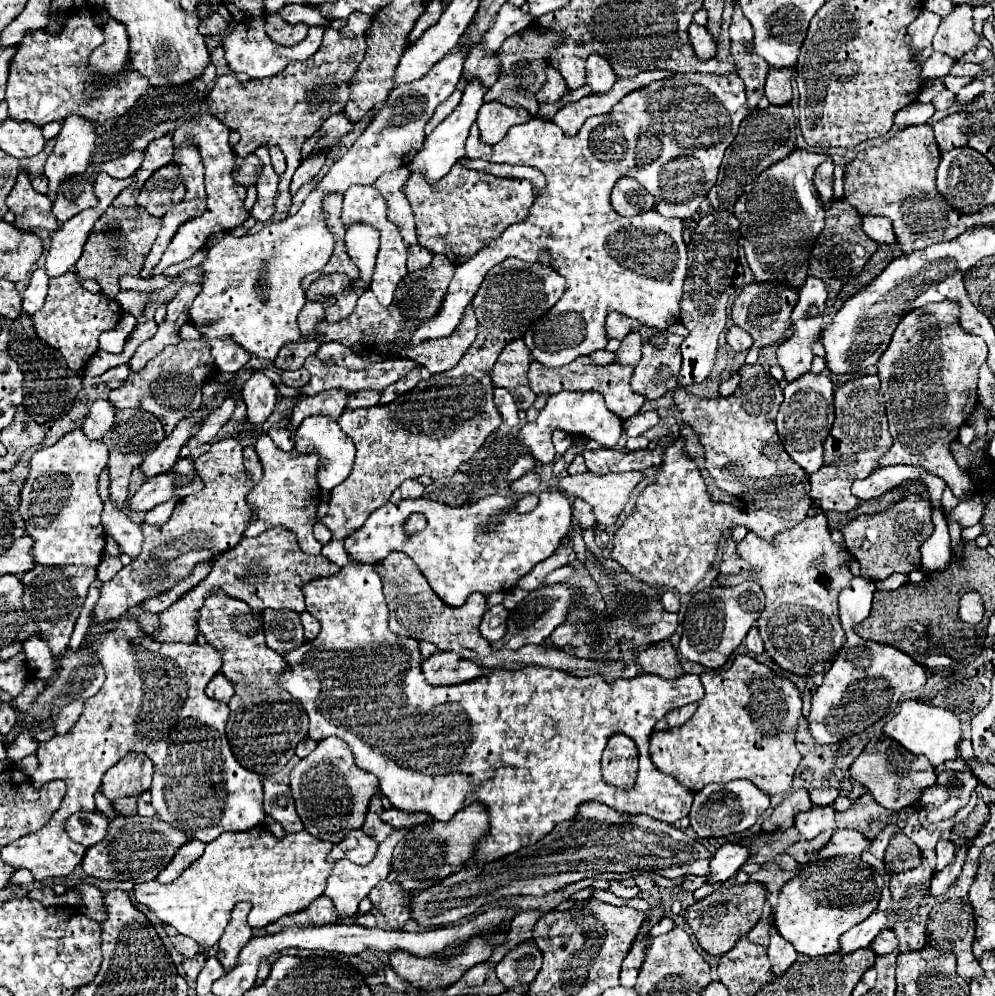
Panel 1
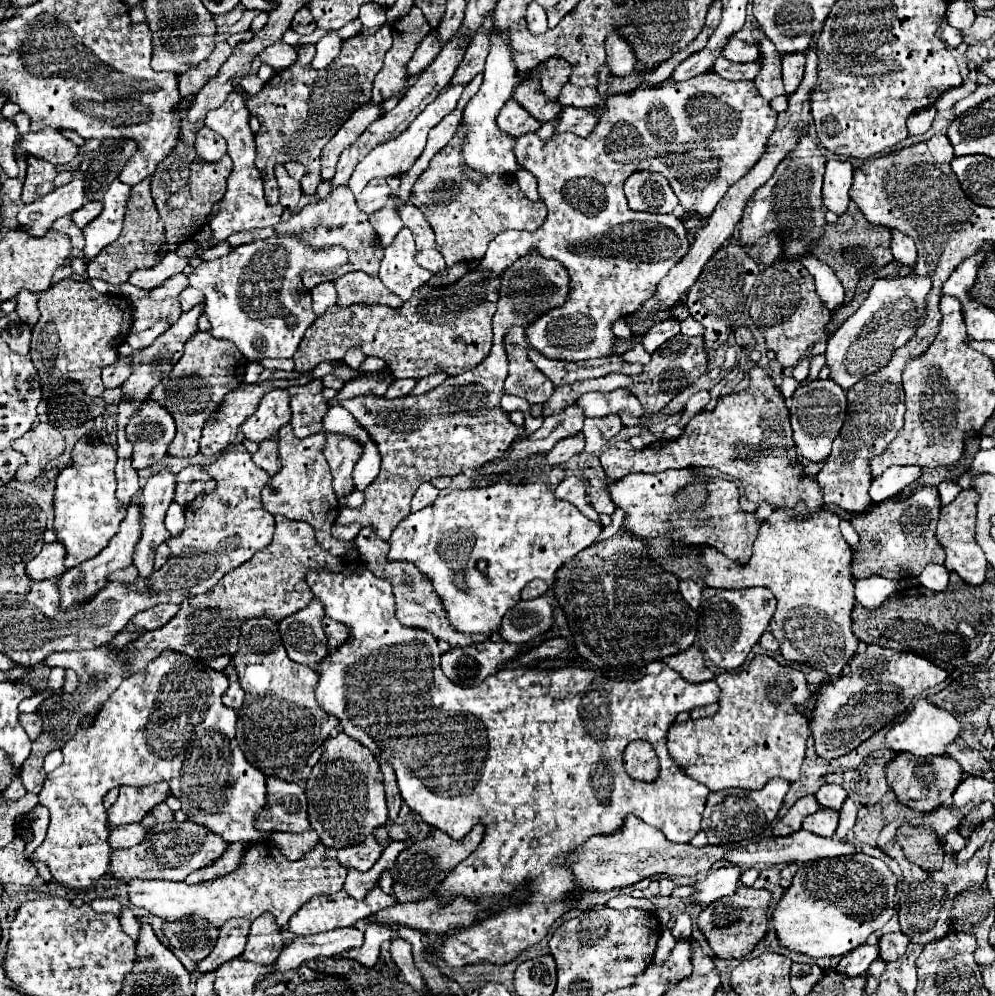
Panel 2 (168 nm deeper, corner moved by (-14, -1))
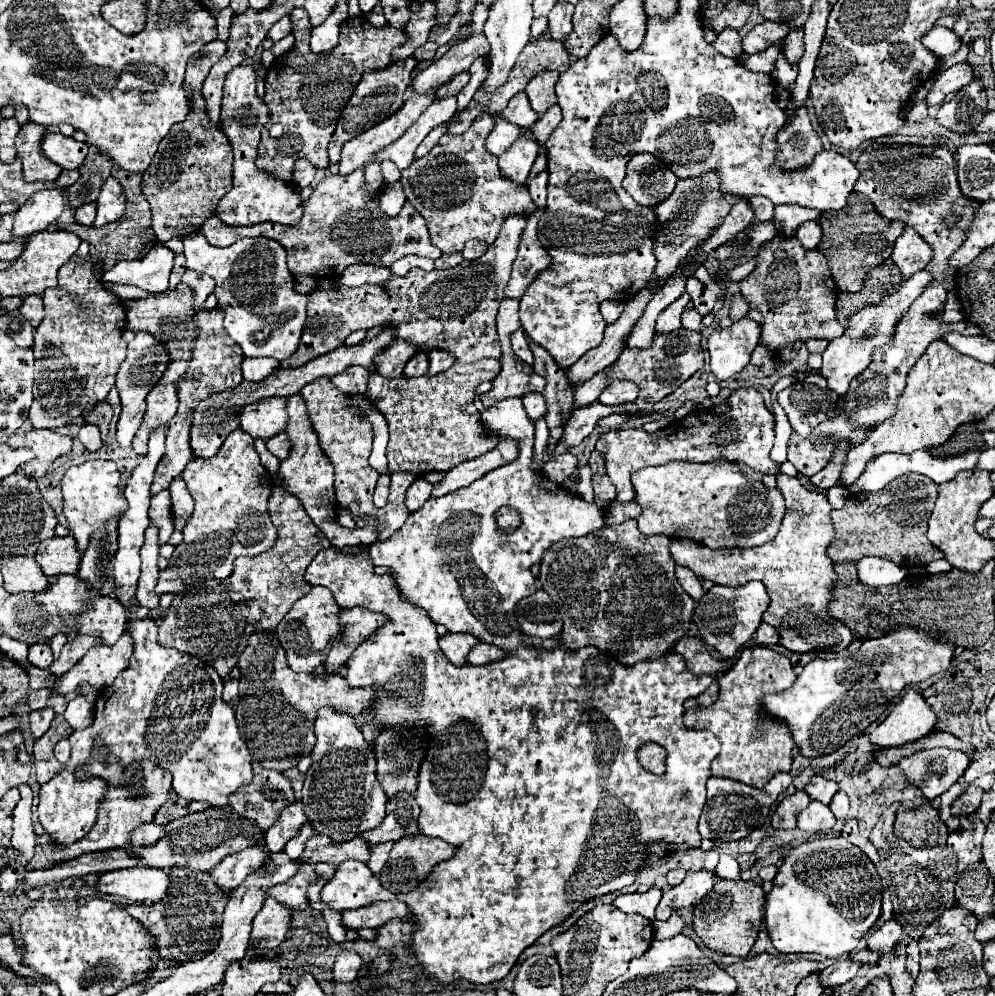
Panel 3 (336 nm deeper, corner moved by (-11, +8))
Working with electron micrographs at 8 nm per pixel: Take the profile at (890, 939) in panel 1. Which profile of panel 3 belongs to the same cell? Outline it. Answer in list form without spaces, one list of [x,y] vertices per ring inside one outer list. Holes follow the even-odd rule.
[[[889,920],[867,938],[867,944],[869,944],[869,950],[885,954],[897,946],[901,936],[903,936],[903,928],[895,920]]]

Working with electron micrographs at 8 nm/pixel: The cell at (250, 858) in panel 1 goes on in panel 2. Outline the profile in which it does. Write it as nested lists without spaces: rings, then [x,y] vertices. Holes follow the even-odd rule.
[[[258,841],[252,843],[244,853],[240,869],[226,877],[196,885],[154,879],[128,881],[128,897],[134,907],[142,907],[152,915],[162,917],[164,921],[200,915],[208,919],[214,927],[220,927],[224,921],[234,917],[248,917],[250,921],[254,921],[264,911],[270,911],[276,917],[276,923],[284,927],[290,921],[290,917],[314,895],[332,895],[342,889],[348,869],[342,867],[336,859],[326,859],[324,853],[326,847],[318,843],[302,859],[290,861],[278,851],[278,847],[272,841]]]

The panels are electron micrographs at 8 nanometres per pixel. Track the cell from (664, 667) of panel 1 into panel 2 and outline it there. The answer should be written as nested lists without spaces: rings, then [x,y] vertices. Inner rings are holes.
[[[690,647],[688,651],[684,653],[678,653],[678,655],[672,655],[672,657],[666,657],[662,659],[664,665],[676,669],[686,681],[690,683],[702,683],[702,681],[710,681],[714,679],[716,675],[706,667],[704,663],[704,657],[702,653],[696,649],[696,647]]]

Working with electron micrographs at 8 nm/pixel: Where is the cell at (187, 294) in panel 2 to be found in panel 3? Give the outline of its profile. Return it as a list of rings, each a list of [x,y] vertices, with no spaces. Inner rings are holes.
[[[187,269],[181,281],[191,290],[193,290],[193,302],[197,308],[203,308],[203,302],[207,300],[207,296],[213,292],[215,282],[211,280],[211,276],[207,274],[197,274],[192,270]]]

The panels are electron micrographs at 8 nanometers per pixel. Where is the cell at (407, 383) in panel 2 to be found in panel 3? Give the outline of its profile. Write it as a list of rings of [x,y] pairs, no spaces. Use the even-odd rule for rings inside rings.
[[[417,352],[417,354],[405,364],[401,376],[403,376],[403,378],[405,378],[405,376],[409,376],[409,378],[413,378],[413,376],[423,376],[423,374],[427,372],[427,364],[429,364],[427,352]]]

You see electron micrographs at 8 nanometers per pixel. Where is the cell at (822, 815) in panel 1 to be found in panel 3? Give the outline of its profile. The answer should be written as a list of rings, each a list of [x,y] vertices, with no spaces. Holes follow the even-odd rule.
[[[813,800],[799,816],[797,816],[797,826],[805,832],[829,832],[835,824],[835,816],[829,810],[829,806],[819,804]]]

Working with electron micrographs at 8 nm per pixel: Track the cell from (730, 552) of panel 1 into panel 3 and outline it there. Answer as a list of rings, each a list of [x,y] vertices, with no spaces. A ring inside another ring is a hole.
[[[729,460],[703,462],[667,462],[663,466],[649,466],[631,474],[635,488],[635,502],[643,508],[637,518],[643,534],[663,534],[669,538],[691,538],[709,548],[753,548],[775,538],[779,522],[785,512],[781,492],[769,490],[761,480],[749,480]]]

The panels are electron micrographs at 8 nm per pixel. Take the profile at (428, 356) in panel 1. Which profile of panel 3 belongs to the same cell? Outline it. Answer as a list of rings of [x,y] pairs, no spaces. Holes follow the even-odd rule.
[[[509,216],[503,222],[503,228],[497,240],[487,248],[487,252],[481,258],[463,260],[459,266],[449,268],[449,270],[425,272],[421,268],[413,268],[405,276],[397,276],[397,278],[391,276],[385,284],[367,284],[363,288],[339,288],[339,284],[333,284],[327,290],[313,290],[307,302],[307,324],[303,328],[299,348],[287,360],[281,362],[281,368],[299,368],[309,360],[343,346],[349,332],[355,332],[361,328],[369,330],[373,326],[393,330],[395,340],[405,340],[417,350],[441,348],[447,354],[451,354],[457,362],[469,362],[469,360],[481,360],[481,358],[501,358],[495,316],[497,316],[499,302],[503,300],[503,290],[511,274],[511,264],[517,256],[517,244],[525,228],[525,222],[527,222],[525,216]]]

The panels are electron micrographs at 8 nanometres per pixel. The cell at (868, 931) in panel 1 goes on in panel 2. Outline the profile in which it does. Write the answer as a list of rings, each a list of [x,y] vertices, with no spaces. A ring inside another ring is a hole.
[[[860,945],[856,947],[852,953],[844,955],[836,967],[838,973],[846,975],[846,977],[858,977],[862,973],[866,973],[866,969],[870,967],[872,961],[878,959],[878,945]]]

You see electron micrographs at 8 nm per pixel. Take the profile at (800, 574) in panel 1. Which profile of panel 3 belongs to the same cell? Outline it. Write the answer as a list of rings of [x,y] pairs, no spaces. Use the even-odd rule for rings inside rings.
[[[787,474],[777,476],[777,488],[781,490],[781,494],[785,498],[787,512],[781,520],[781,528],[779,528],[777,536],[771,542],[749,548],[749,550],[739,550],[739,548],[713,550],[709,546],[695,544],[695,540],[671,538],[671,544],[669,544],[671,556],[677,564],[691,568],[699,578],[711,580],[721,586],[741,586],[751,580],[761,580],[771,598],[771,606],[765,610],[763,622],[771,624],[779,632],[779,636],[781,636],[779,644],[785,646],[787,650],[791,650],[791,652],[841,652],[851,644],[853,632],[843,622],[835,620],[827,610],[829,602],[835,598],[835,582],[837,582],[835,580],[835,562],[827,556],[827,548],[831,546],[833,536],[835,536],[835,528],[831,524],[831,504],[825,494],[807,490],[799,482],[799,478],[791,478]]]

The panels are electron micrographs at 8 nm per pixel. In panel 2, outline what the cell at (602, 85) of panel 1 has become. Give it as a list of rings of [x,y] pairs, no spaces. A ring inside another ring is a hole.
[[[610,33],[606,39],[606,63],[610,65],[614,77],[626,77],[636,69],[636,59],[630,43],[620,33]]]

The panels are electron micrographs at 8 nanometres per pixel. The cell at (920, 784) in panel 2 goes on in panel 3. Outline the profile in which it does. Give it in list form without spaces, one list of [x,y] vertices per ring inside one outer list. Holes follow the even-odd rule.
[[[921,750],[897,762],[907,780],[921,790],[927,800],[949,790],[969,766],[969,756],[961,750]]]

